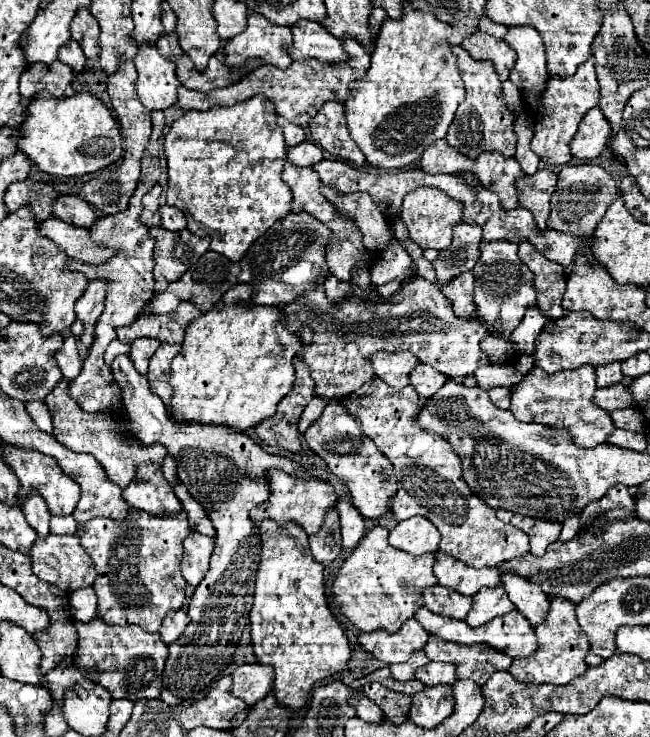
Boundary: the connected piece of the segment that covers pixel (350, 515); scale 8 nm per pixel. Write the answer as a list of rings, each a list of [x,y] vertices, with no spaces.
[[[346,498],[338,500],[336,510],[340,516],[342,545],[346,550],[354,550],[364,536],[364,518]]]

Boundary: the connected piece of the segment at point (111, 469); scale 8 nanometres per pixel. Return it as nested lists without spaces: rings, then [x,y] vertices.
[[[60,380],[58,386],[52,390],[52,394],[48,394],[46,398],[46,406],[52,412],[54,418],[54,436],[60,444],[64,444],[66,448],[74,450],[74,452],[86,452],[92,454],[102,468],[106,470],[108,478],[118,484],[120,488],[126,488],[134,478],[136,478],[136,470],[140,464],[158,464],[162,466],[164,458],[166,458],[166,448],[160,444],[152,444],[152,446],[144,446],[144,444],[136,444],[130,440],[128,434],[118,430],[116,420],[110,414],[90,414],[84,412],[70,396],[68,396],[68,380]]]

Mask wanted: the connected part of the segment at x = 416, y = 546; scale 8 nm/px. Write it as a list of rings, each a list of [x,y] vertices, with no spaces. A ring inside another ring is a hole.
[[[412,516],[412,518],[396,524],[396,528],[390,532],[388,542],[398,550],[418,556],[418,554],[438,550],[440,532],[424,516]]]

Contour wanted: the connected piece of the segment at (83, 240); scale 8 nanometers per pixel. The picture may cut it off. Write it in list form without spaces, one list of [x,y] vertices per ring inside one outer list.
[[[50,218],[40,224],[42,236],[54,240],[70,258],[88,262],[92,266],[100,266],[100,262],[106,262],[114,250],[104,250],[104,246],[96,246],[90,238],[88,228],[68,226],[66,222],[60,222],[60,218]]]

